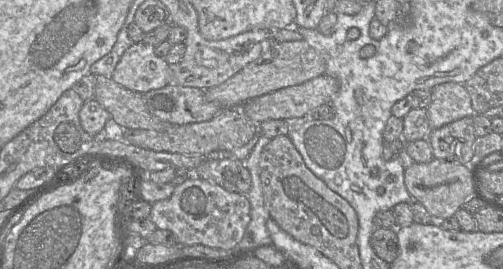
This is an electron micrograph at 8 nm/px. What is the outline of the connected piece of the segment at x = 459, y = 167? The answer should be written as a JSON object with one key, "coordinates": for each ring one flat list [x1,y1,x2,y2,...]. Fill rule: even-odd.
{"coordinates":[[433,158,427,163,412,162,408,164,407,161,407,167,404,172,404,183,413,200,420,202,434,219,452,217,468,199,473,197,477,199,474,170,469,169,469,165,453,161,445,161,437,158]]}

